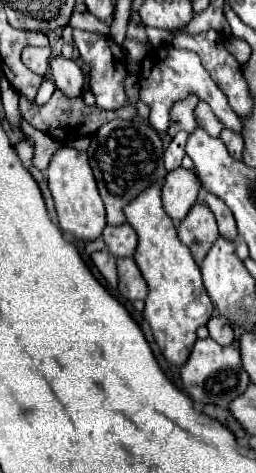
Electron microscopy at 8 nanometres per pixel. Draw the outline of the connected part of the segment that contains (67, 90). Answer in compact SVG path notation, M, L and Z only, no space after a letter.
M56 56L56 58L52 58L50 66L52 66L52 76L56 82L56 88L66 98L76 98L84 92L84 74L74 60Z

